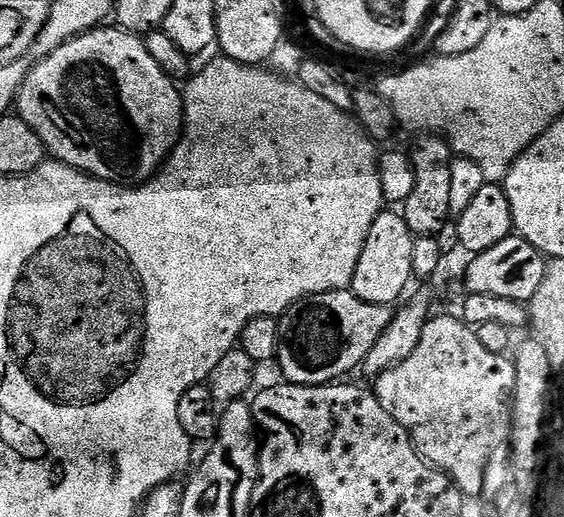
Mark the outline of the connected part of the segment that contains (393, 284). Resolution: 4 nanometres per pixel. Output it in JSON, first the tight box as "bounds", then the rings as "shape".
{"bounds":[350,209,414,305],"shape":[[[385,209],[380,216],[370,225],[370,233],[366,237],[366,245],[362,245],[362,257],[358,257],[358,269],[354,269],[354,277],[350,284],[350,290],[362,301],[367,303],[379,303],[381,305],[395,304],[395,299],[408,287],[408,282],[413,282],[414,276],[410,257],[414,253],[414,236],[406,225],[403,214],[396,215],[392,209]]]}

